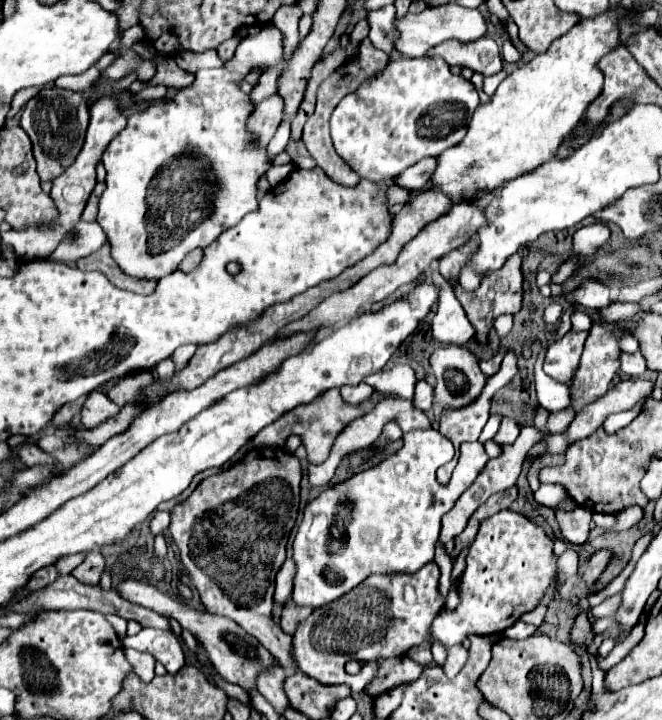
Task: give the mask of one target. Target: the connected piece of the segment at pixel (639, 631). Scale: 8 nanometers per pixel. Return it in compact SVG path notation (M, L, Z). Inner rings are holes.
M644 624L635 626L624 642L617 643L605 658L598 659L598 667L605 672L610 670L630 653L630 651L641 641L644 633Z

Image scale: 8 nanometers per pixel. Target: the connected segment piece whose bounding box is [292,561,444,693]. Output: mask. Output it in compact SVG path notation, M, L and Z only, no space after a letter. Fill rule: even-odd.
M434 561L416 573L366 577L350 593L314 609L312 615L296 627L292 635L292 659L298 671L322 685L348 685L356 693L362 691L364 683L376 673L376 659L402 657L408 649L428 639L432 619L444 605L438 585L440 569ZM352 659L362 663L356 675L344 669Z

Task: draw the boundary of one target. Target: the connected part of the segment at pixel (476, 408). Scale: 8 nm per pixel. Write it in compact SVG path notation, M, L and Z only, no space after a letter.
M508 353L508 355L504 357L502 365L500 365L500 371L498 371L494 377L488 377L488 381L486 381L486 385L484 385L480 397L476 397L476 399L474 399L470 405L466 405L466 407L448 409L448 411L444 411L444 413L440 415L440 433L452 441L452 445L454 445L454 449L456 449L456 457L454 457L450 463L442 465L442 467L436 471L438 483L446 485L446 483L450 481L452 469L456 467L456 461L458 461L460 443L464 443L464 441L478 441L478 437L480 437L480 433L482 433L482 429L484 429L484 425L486 425L486 421L488 421L488 417L490 417L490 401L492 401L494 393L496 393L500 387L504 387L504 385L516 375L516 371L518 371L518 367L516 367L516 355L514 355L514 353Z

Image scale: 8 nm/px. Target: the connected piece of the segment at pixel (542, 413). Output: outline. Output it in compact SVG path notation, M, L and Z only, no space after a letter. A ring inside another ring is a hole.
M540 408L534 420L534 426L543 433L544 437L548 437L551 435L551 433L546 428L546 423L549 415L550 415L549 411L546 411L546 409Z

